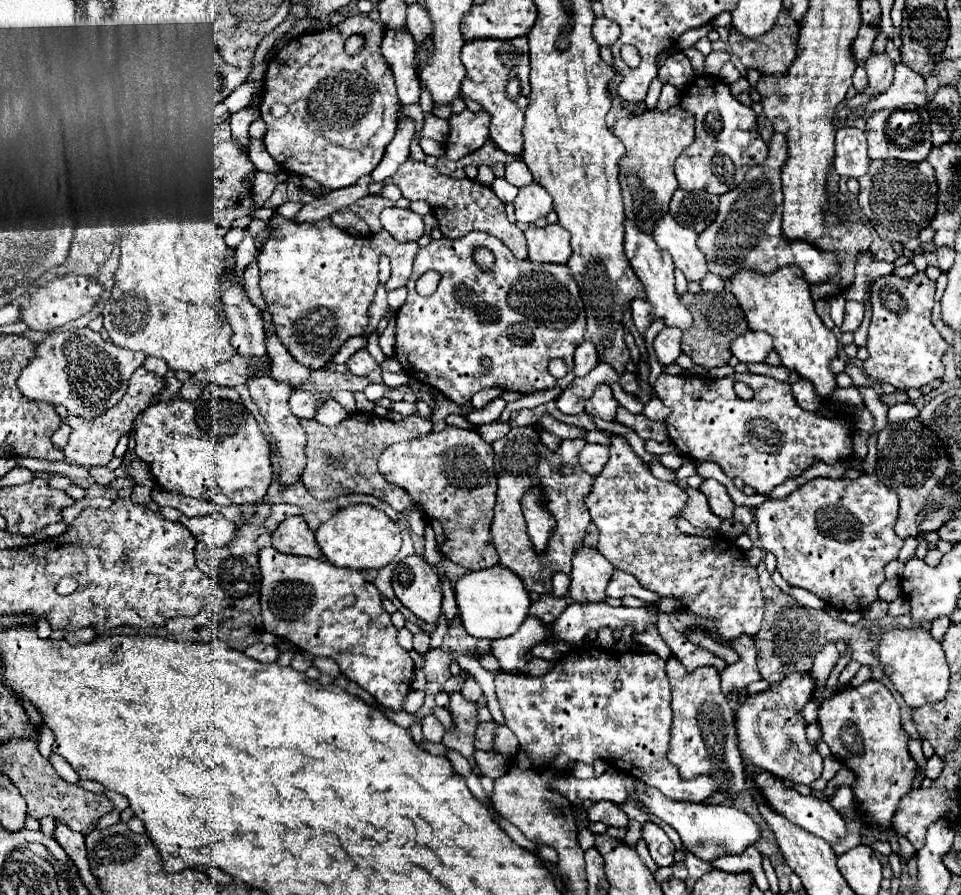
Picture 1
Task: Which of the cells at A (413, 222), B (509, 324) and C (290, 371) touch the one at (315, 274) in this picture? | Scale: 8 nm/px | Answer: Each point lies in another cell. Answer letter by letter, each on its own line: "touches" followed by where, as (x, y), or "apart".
A: touches (396, 239)
B: touches (412, 264)
C: touches (284, 344)

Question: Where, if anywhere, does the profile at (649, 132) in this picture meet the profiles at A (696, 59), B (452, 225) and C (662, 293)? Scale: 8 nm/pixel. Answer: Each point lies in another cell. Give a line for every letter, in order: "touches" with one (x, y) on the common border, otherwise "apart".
A: apart
B: apart
C: touches (633, 220)

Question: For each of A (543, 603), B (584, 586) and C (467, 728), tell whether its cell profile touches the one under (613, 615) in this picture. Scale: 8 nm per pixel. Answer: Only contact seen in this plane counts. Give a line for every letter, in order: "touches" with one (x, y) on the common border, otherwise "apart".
A: touches (558, 616)
B: touches (588, 603)
C: apart

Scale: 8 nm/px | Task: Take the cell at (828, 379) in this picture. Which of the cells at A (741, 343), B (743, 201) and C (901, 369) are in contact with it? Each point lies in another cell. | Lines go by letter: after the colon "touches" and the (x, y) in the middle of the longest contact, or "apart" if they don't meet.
A: touches (766, 333)
B: touches (772, 272)
C: apart

